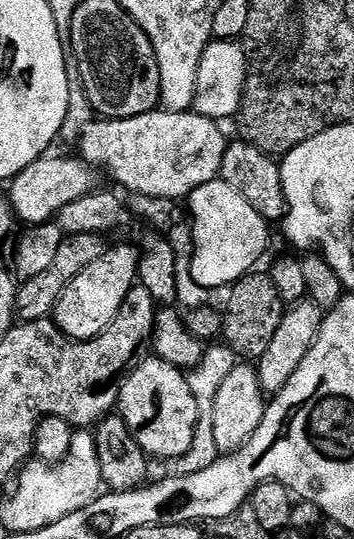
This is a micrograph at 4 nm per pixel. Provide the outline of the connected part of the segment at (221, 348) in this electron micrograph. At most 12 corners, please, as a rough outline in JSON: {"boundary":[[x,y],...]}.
{"boundary":[[227,345],[209,346],[187,372],[198,425],[182,458],[149,460],[152,477],[176,478],[212,467],[214,402],[237,365]]}

